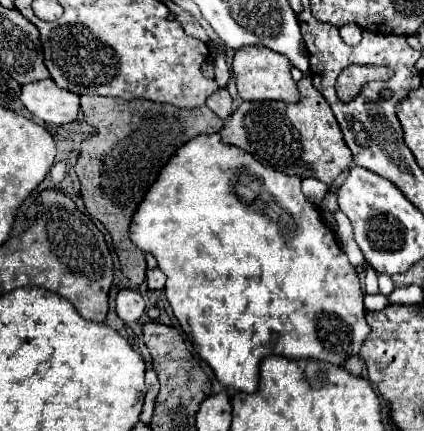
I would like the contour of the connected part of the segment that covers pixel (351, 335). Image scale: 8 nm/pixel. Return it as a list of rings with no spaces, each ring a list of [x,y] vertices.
[[[217,133],[215,135],[199,135],[199,137],[191,139],[161,169],[157,181],[147,191],[143,203],[137,209],[137,215],[131,221],[131,241],[141,251],[151,253],[157,259],[159,269],[167,275],[165,295],[171,303],[175,317],[179,319],[181,329],[191,337],[197,355],[209,363],[217,381],[235,391],[243,391],[243,393],[257,391],[257,367],[259,367],[261,359],[269,357],[269,355],[279,355],[279,357],[287,357],[287,359],[319,359],[319,361],[327,361],[331,365],[343,367],[349,357],[359,353],[363,341],[367,339],[367,335],[371,331],[365,321],[363,291],[361,291],[357,271],[349,263],[343,249],[339,247],[335,233],[323,221],[321,211],[313,203],[309,203],[305,199],[305,195],[301,193],[301,179],[283,175],[275,169],[261,165],[253,155],[249,155],[247,151],[241,151],[239,147],[223,145],[221,137]]]

